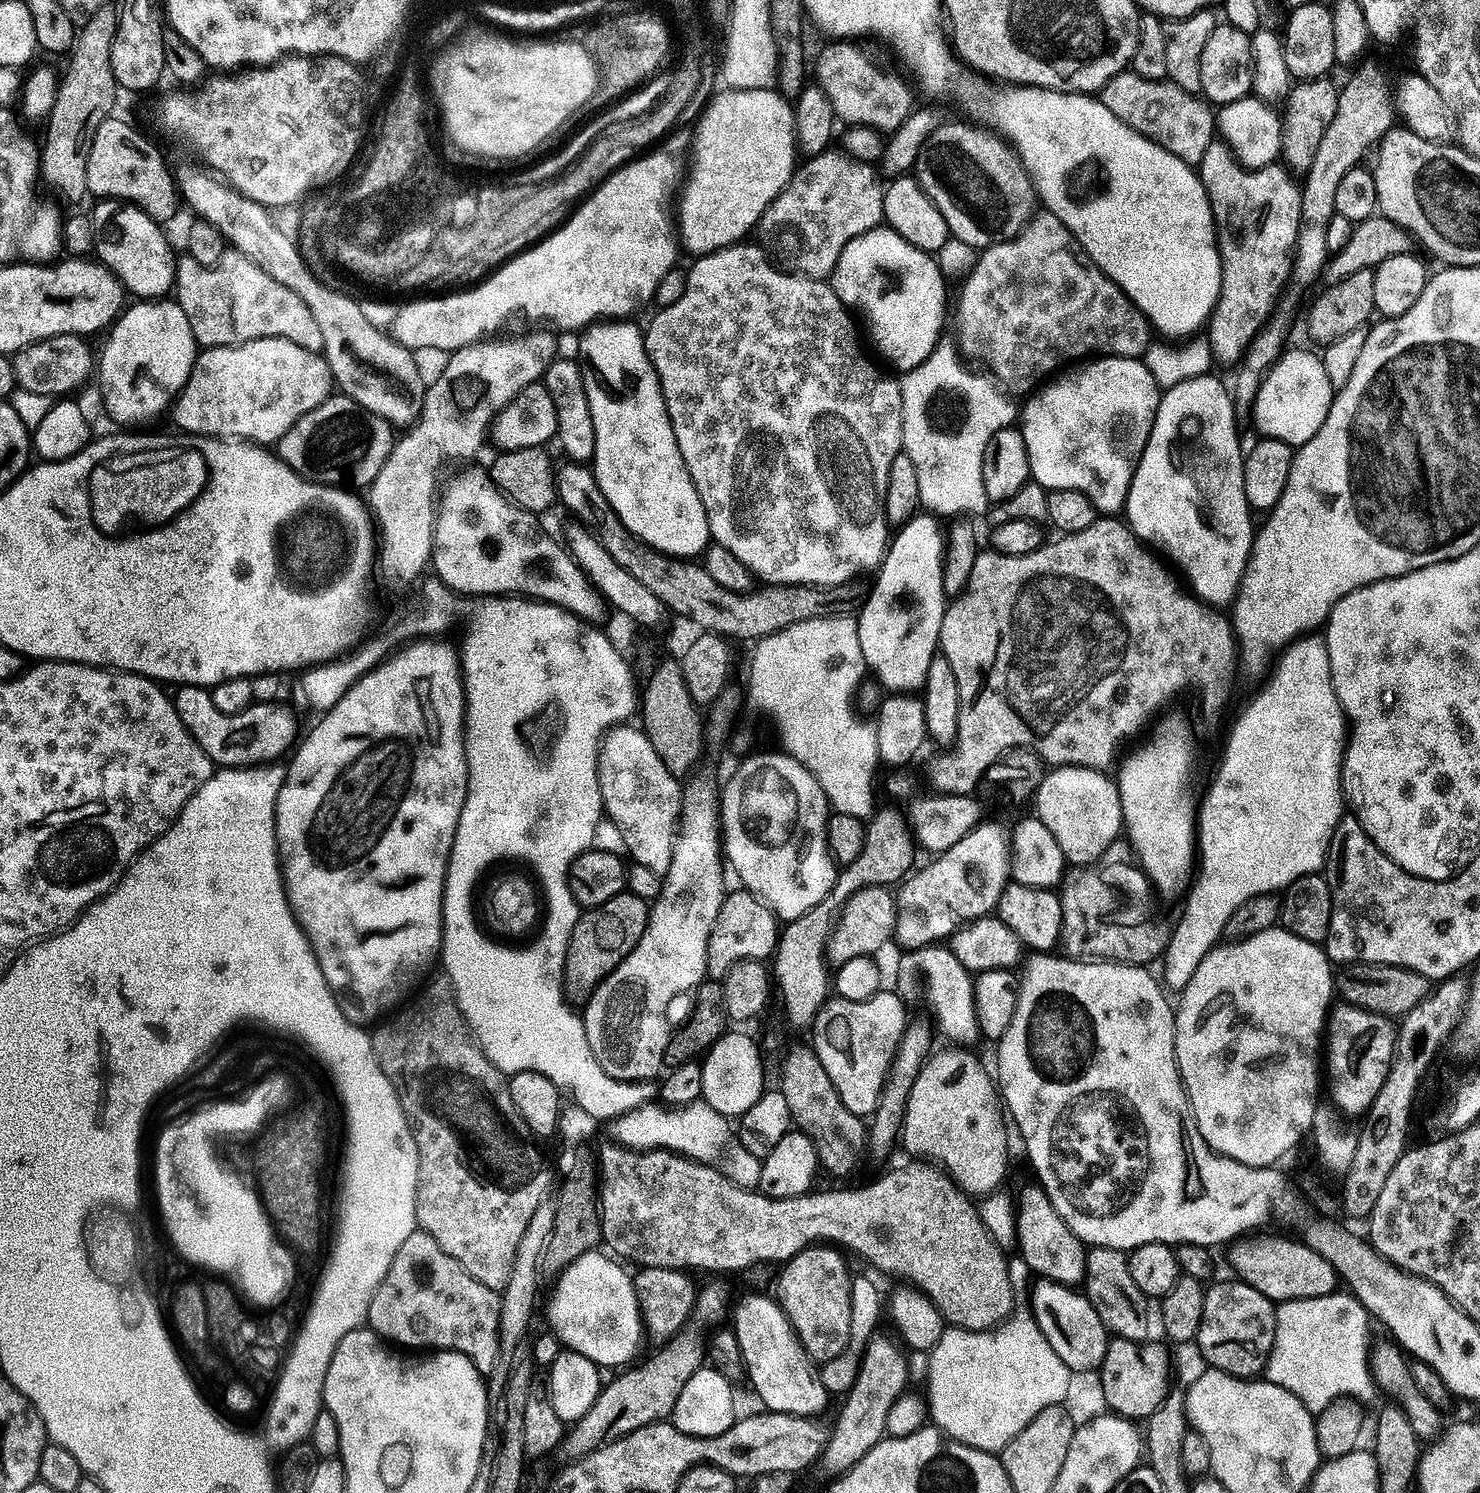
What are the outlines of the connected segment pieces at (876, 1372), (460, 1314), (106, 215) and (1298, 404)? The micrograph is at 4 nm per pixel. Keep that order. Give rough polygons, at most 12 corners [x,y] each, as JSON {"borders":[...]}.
{"borders":[[[877,1334],[824,1448],[843,1474],[888,1436],[909,1353]],[[406,1238],[367,1323],[404,1350],[502,1364],[497,1289]],[[135,204],[92,212],[95,259],[144,302],[176,287],[178,256]],[[1288,352],[1254,405],[1266,440],[1310,443],[1332,409],[1323,359]]]}

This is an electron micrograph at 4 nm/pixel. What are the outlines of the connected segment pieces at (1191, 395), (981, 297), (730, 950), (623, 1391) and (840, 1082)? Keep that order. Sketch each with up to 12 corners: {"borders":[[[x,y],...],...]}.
{"borders":[[[1229,385],[1160,397],[1122,511],[1196,599],[1254,543]],[[1056,215],[983,249],[959,351],[1009,393],[1139,360],[1145,316]],[[729,891],[708,943],[708,974],[768,962],[781,921],[753,892]],[[681,1334],[601,1387],[562,1452],[575,1462],[671,1421],[706,1364]],[[888,990],[829,999],[811,1047],[846,1110],[875,1116],[909,1027]]]}

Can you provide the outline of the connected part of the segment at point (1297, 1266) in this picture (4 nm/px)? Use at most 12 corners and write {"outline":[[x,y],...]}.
{"outline":[[1301,1241],[1231,1247],[1243,1283],[1275,1304],[1337,1293],[1336,1267]]}

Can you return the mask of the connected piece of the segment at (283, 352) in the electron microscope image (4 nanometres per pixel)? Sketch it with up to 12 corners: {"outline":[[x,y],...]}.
{"outline":[[282,338],[201,351],[181,433],[276,446],[334,392]]}

